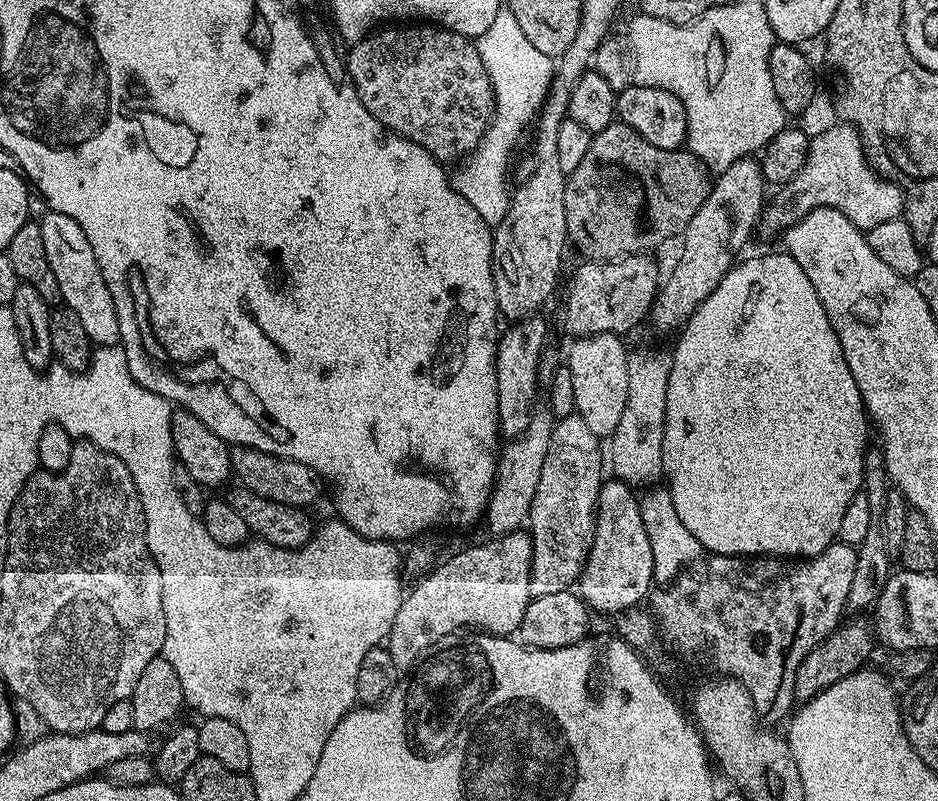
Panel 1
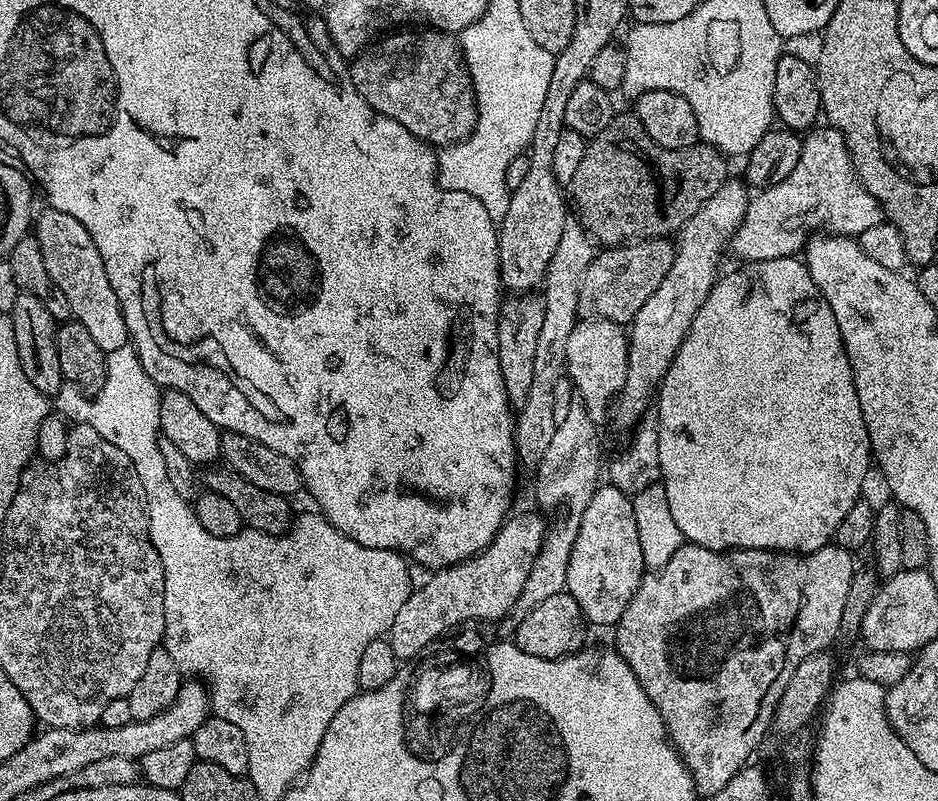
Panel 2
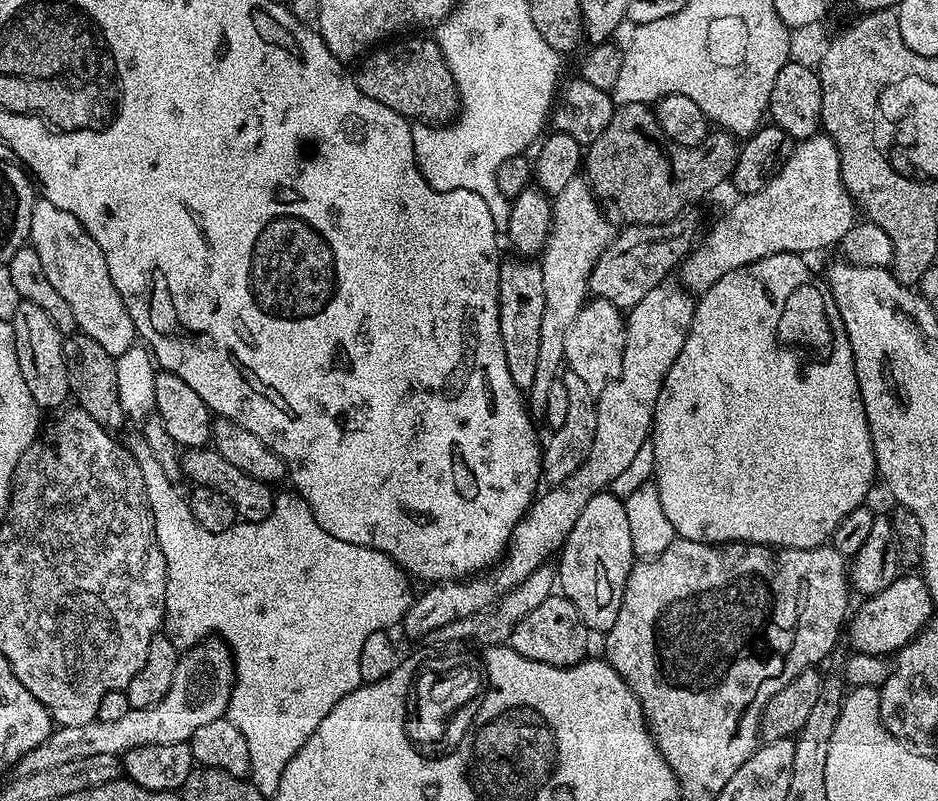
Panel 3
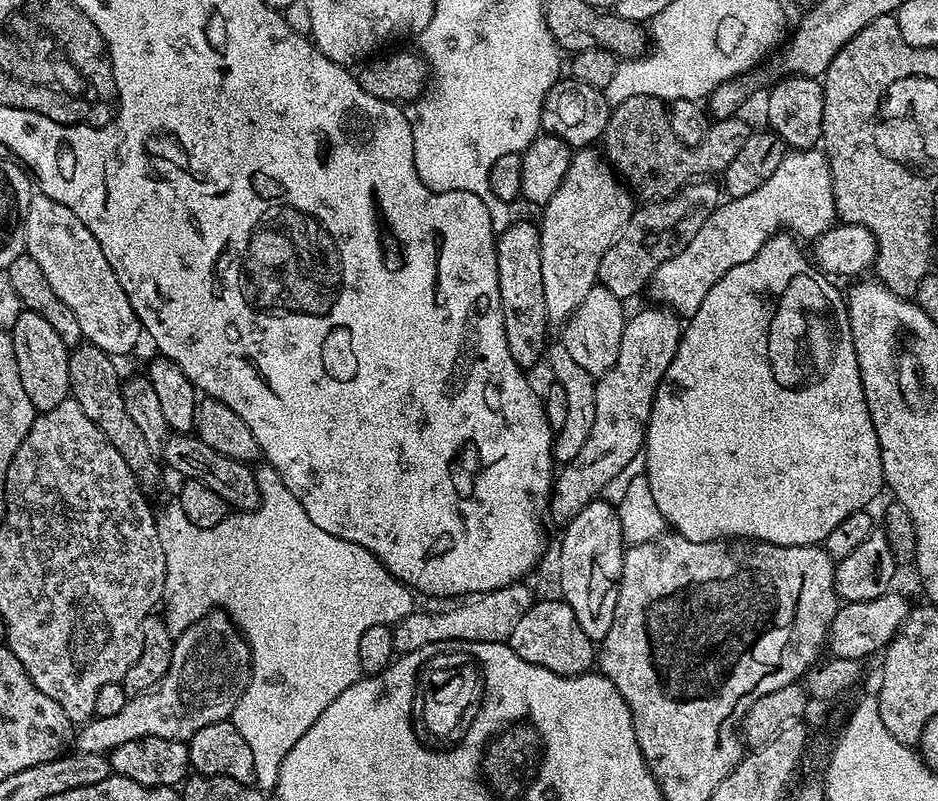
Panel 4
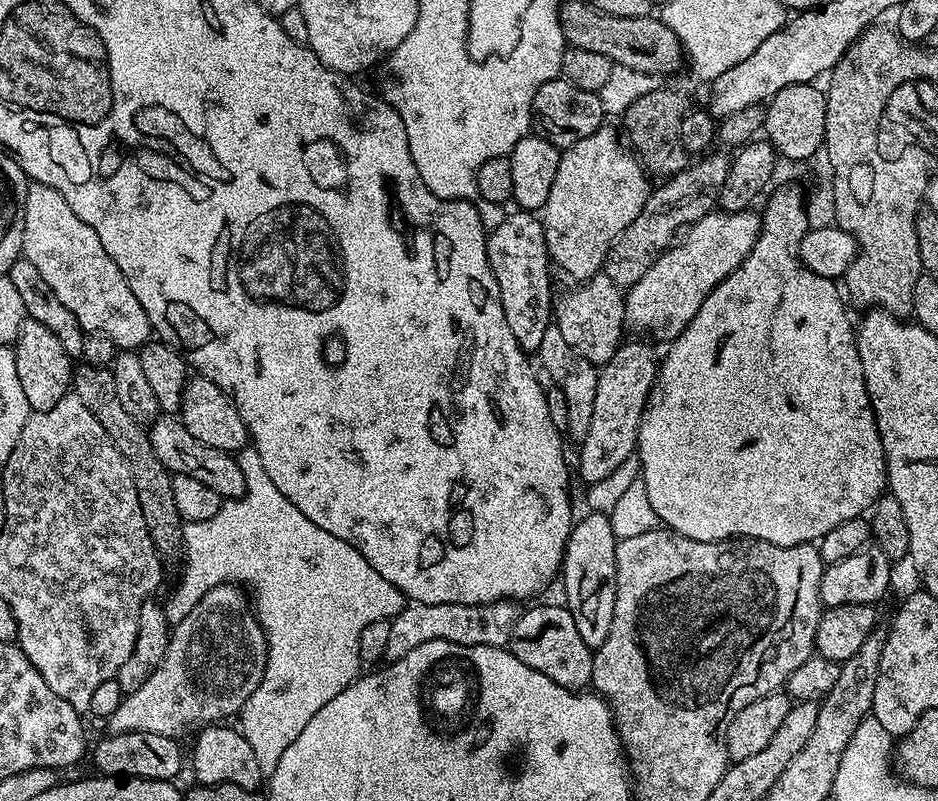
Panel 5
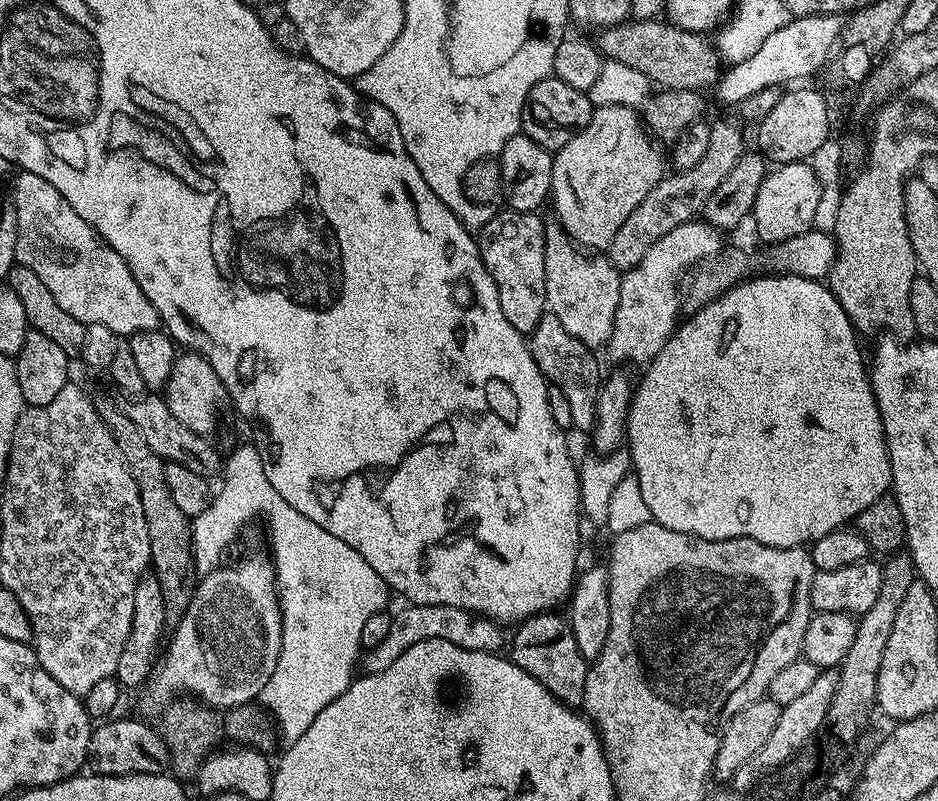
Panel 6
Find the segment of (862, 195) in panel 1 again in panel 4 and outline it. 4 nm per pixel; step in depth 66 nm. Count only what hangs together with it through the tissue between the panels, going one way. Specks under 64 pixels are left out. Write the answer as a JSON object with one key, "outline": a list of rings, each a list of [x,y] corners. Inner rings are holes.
{"outline":[[[819,147],[789,151],[782,158],[778,170],[774,170],[774,174],[770,174],[754,194],[746,194],[746,198],[737,200],[725,199],[714,214],[702,222],[702,230],[690,238],[686,250],[658,266],[650,285],[650,293],[656,299],[653,301],[671,308],[681,317],[691,318],[698,306],[702,306],[702,298],[710,294],[710,286],[714,286],[726,270],[750,262],[771,236],[787,230],[801,241],[812,242],[829,232],[837,220],[827,156]]]}

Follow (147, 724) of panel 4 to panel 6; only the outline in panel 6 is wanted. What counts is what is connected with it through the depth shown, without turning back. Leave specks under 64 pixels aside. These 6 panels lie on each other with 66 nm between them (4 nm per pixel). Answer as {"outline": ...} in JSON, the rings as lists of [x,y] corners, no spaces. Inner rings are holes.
{"outline":[[[252,552],[249,556],[244,556],[241,560],[236,560],[233,564],[229,562],[221,563],[219,568],[212,572],[203,573],[187,601],[184,616],[174,625],[176,632],[172,636],[172,641],[168,644],[168,653],[163,653],[162,659],[157,663],[153,673],[146,681],[148,688],[148,700],[152,704],[167,706],[177,699],[181,694],[188,698],[195,698],[201,704],[207,704],[209,708],[227,710],[229,708],[241,708],[243,704],[252,704],[259,697],[262,686],[270,682],[270,674],[278,666],[278,654],[282,646],[282,614],[280,613],[280,599],[276,597],[276,570],[272,567],[272,561],[267,555],[260,552]]]}

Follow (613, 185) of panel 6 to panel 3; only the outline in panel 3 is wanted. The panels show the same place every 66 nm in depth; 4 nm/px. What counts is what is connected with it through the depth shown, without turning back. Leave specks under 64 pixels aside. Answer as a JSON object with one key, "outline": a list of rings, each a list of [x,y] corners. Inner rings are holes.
{"outline":[[[578,175],[552,200],[552,232],[544,244],[542,259],[542,287],[546,293],[546,310],[542,314],[542,327],[538,345],[538,367],[534,382],[526,392],[526,403],[533,413],[542,414],[546,410],[546,400],[550,386],[561,375],[566,361],[566,334],[578,318],[589,299],[588,283],[590,274],[602,258],[606,246],[610,246],[614,227],[604,217],[605,209],[592,194],[592,187],[583,175]]]}

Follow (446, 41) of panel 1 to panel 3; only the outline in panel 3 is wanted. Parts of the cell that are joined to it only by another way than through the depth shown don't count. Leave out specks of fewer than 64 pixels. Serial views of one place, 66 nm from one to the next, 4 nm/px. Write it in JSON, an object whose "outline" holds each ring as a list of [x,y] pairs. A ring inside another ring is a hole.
{"outline":[[[412,34],[369,51],[359,61],[360,69],[355,69],[356,85],[366,98],[374,98],[374,102],[382,102],[382,106],[390,106],[390,110],[413,121],[444,126],[459,113],[460,96],[442,50],[435,39],[424,36],[427,35]]]}

